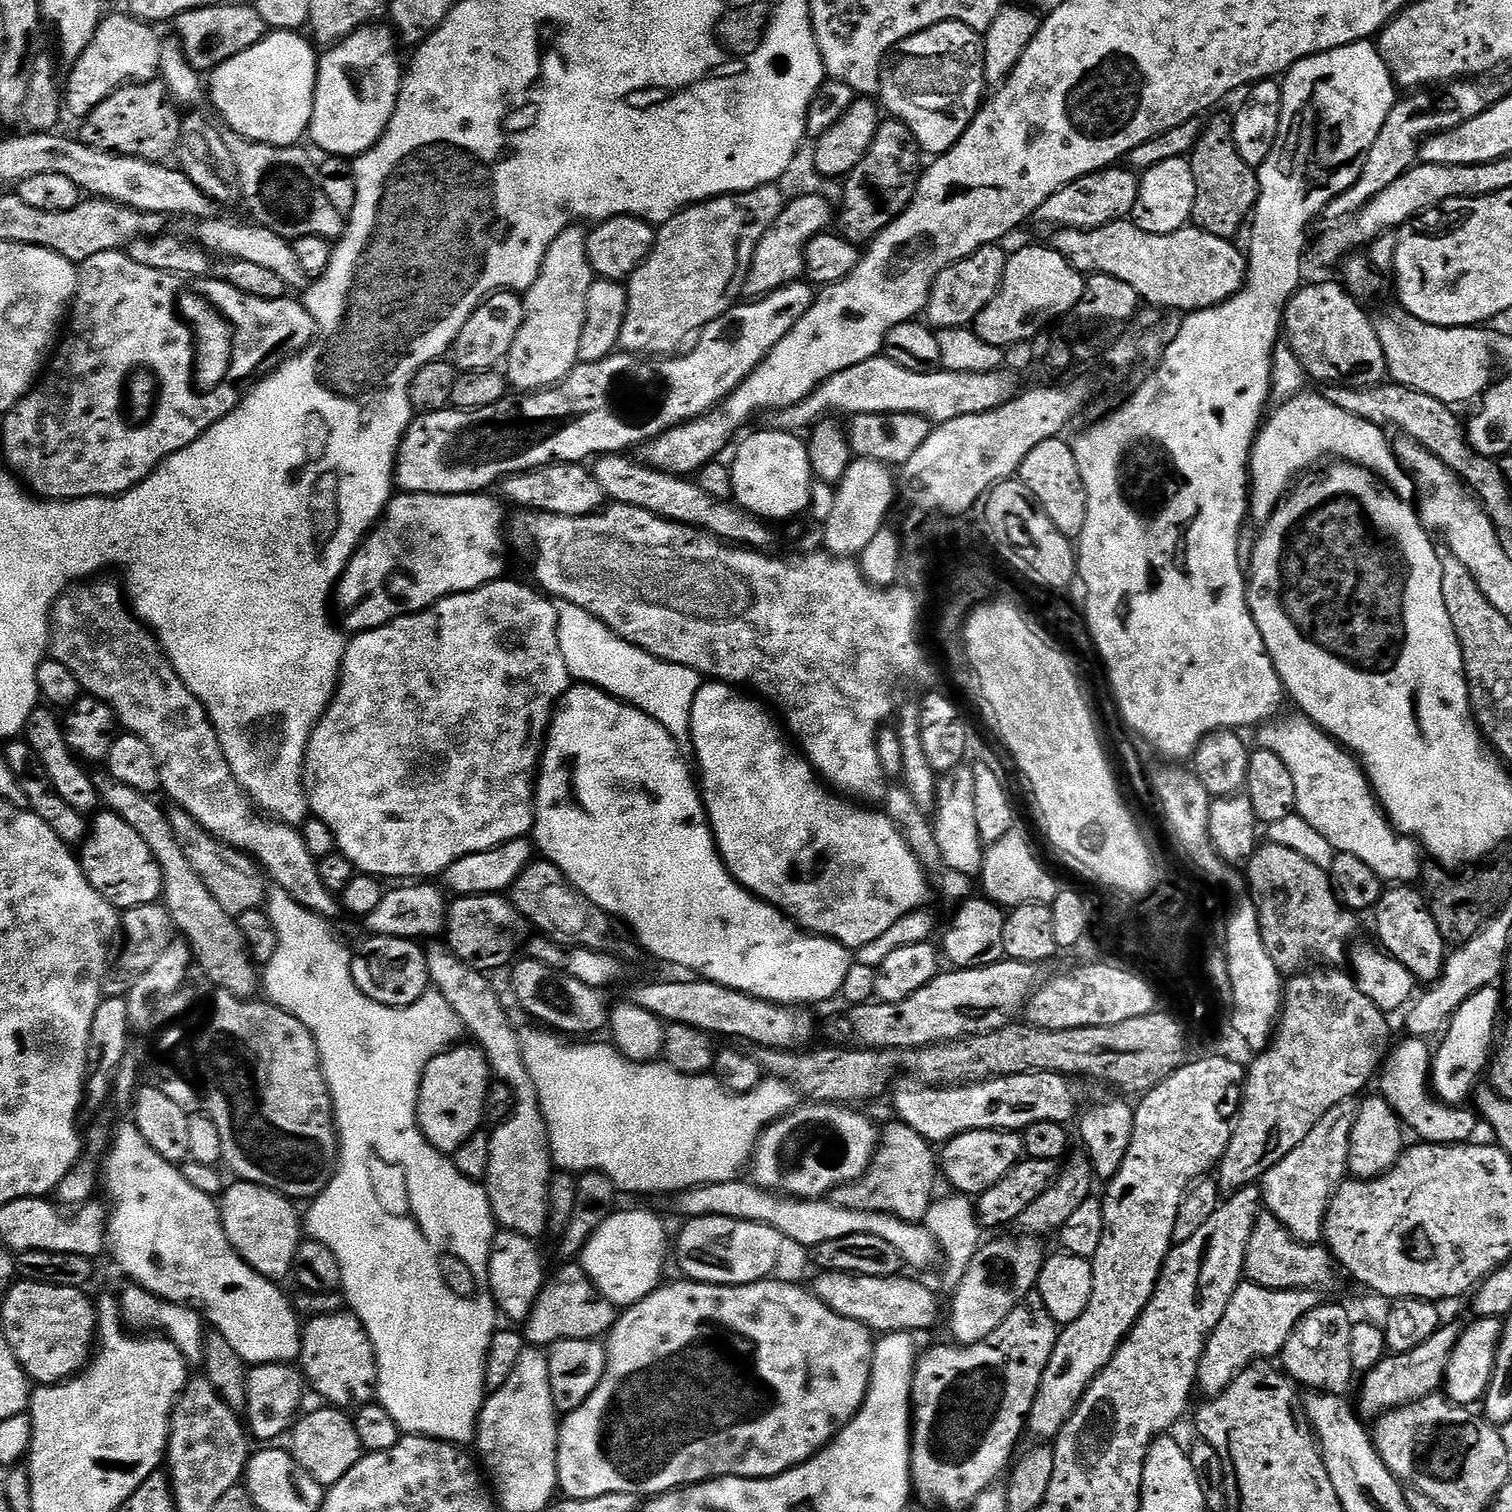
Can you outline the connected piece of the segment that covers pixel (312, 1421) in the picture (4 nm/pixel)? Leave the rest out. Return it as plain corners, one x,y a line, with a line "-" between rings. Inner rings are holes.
320,1406
313,1412
305,1411
290,1429
292,1445
290,1451
298,1466
314,1478
314,1482
331,1486
346,1477
354,1469
360,1459
366,1454
362,1438
358,1436
356,1421
343,1408
335,1406

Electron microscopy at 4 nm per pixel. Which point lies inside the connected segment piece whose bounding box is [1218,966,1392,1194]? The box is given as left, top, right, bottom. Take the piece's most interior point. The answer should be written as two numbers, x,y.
1330,1041

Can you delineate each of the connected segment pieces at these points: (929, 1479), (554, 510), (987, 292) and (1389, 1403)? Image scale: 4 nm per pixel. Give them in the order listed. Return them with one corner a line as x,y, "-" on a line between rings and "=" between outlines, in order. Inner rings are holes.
1036,1298
1019,1304
1002,1326
982,1342
963,1346
940,1344
929,1352
919,1353
912,1371
912,1486
917,1497
921,1496
928,1504
964,1510
978,1494
999,1481
996,1479
1000,1471
1002,1476
1013,1463
1012,1451
1020,1435
1025,1435
1028,1415
1057,1335
1056,1321
=
583,463
543,464
533,472
506,476
502,481
503,499
517,504
520,510
549,512
555,516
591,516
605,507
606,497
595,471
588,469
587,472
584,468
587,467
=
987,244
938,274
928,295
926,309
927,323
933,329
966,328
975,321
976,315
992,301
1004,281
1009,253
1002,249
1000,244
=
1445,1323
1433,1336
1426,1338
1426,1342
1414,1346
1414,1350
1385,1355
1378,1366
1363,1373
1364,1389
1360,1392
1359,1415
1365,1421
1375,1421
1395,1409
1437,1395
1445,1383
1448,1363
1461,1331
1461,1325

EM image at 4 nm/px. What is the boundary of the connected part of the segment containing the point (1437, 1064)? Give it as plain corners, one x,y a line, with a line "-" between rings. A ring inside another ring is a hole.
1493,986
1470,994
1470,998
1466,998
1466,1002
1462,1002
1460,1009
1449,1019
1442,1036
1444,1041
1434,1048
1434,1055
1431,1057
1430,1087
1431,1091
1445,1104
1463,1105
1466,1101
1464,1099
1467,1096
1469,1099
1473,1095
1478,1084
1476,1079
1483,1072
1485,1075
1489,1067
1494,1037
1498,1032
1498,1020
1496,1024
1496,1015
1500,1012
1498,989
1499,987

